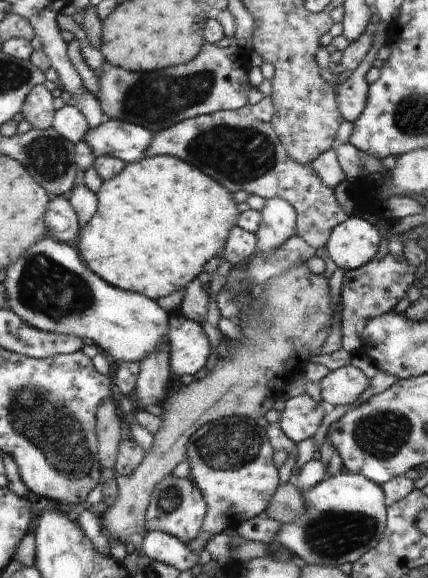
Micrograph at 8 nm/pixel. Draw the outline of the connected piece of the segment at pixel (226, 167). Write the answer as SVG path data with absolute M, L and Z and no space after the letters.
M265 96L255 105L246 105L238 110L219 110L209 115L195 116L184 119L174 126L153 133L149 148L144 151L144 157L164 155L188 161L199 168L215 181L218 181L231 193L246 190L251 195L265 199L278 197L289 202L297 214L296 234L300 235L312 248L320 248L329 241L332 229L344 222L349 215L340 207L334 192L330 190L316 174L311 163L300 164L292 160L279 141L271 123L275 106L269 96Z

